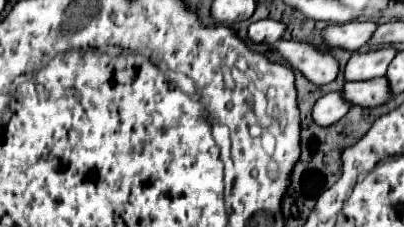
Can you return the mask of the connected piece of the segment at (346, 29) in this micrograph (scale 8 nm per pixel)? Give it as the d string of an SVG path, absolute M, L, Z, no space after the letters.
M347 22L347 24L331 24L323 30L323 44L333 48L341 46L345 50L359 50L363 48L373 32L377 30L375 22Z

